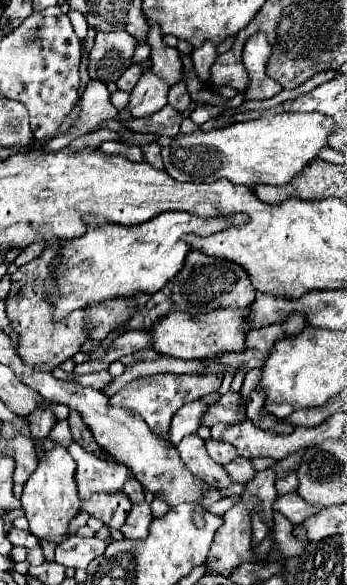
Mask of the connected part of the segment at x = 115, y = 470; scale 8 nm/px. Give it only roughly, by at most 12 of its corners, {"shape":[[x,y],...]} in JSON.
{"shape":[[72,441],[80,499],[122,491],[130,467]]}

